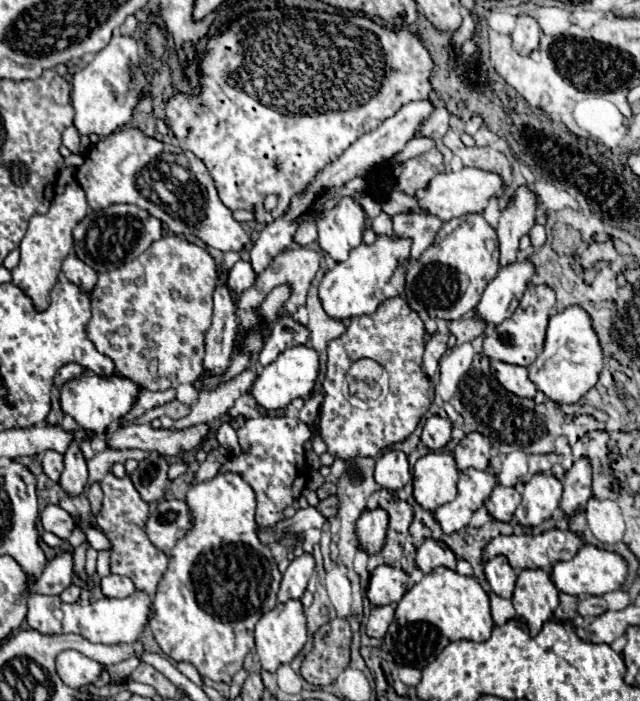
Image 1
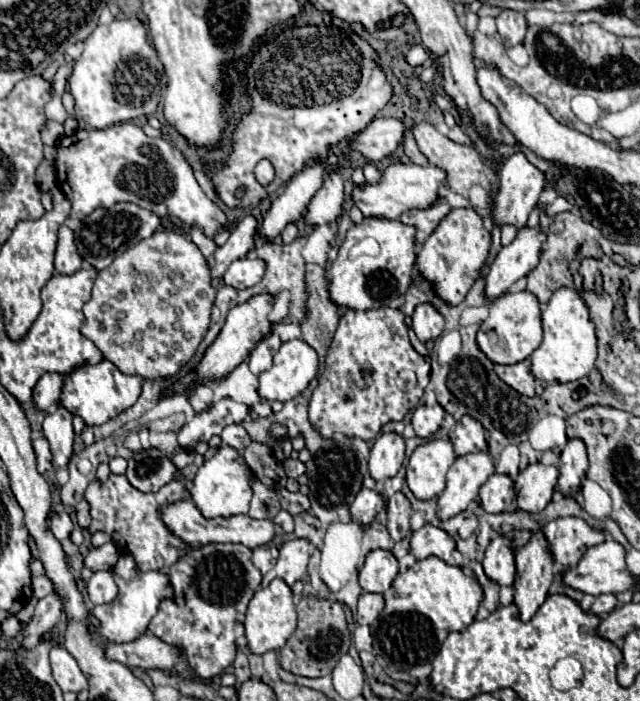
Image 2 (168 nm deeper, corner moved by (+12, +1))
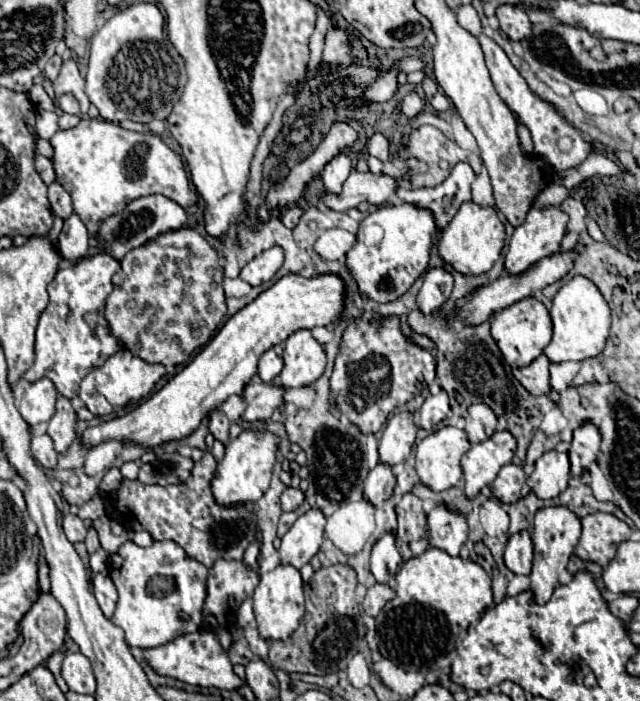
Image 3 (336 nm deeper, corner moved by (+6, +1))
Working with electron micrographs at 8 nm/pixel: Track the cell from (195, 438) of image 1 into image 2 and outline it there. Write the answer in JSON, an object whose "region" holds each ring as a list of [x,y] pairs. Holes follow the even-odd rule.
{"region":[[[222,399],[210,405],[206,411],[196,413],[180,431],[176,431],[176,439],[180,449],[192,451],[196,443],[210,441],[212,435],[220,435],[226,425],[242,423],[248,417],[248,407],[230,399]]]}

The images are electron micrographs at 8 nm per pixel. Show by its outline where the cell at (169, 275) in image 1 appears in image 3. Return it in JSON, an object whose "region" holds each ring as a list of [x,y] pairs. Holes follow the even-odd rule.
{"region":[[[182,227],[158,235],[156,239],[132,249],[120,261],[120,271],[114,275],[114,291],[106,301],[106,319],[118,341],[148,363],[180,365],[188,363],[202,345],[206,345],[216,333],[222,317],[226,315],[226,297],[222,289],[222,267],[218,265],[218,253],[210,243],[194,229]]]}

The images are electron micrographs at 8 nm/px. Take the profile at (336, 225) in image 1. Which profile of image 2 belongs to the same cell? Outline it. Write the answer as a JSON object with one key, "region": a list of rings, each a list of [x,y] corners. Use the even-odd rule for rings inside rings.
{"region":[[[328,173],[328,177],[324,179],[324,185],[312,197],[304,219],[312,227],[332,225],[342,215],[342,203],[344,203],[342,175],[340,173]]]}

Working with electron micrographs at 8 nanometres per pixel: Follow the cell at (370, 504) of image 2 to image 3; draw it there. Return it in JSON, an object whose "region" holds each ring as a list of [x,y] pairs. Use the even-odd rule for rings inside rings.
{"region":[[[378,463],[374,469],[370,469],[366,483],[364,483],[364,495],[372,505],[382,505],[386,499],[392,497],[396,485],[396,477],[392,473],[392,467],[388,463]]]}

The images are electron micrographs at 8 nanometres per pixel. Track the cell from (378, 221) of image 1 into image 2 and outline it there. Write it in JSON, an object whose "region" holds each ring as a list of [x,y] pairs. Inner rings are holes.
{"region":[[[394,163],[388,165],[382,173],[382,181],[378,185],[368,185],[364,189],[354,187],[352,197],[356,207],[364,217],[382,217],[382,219],[398,219],[406,209],[428,209],[436,205],[440,199],[440,189],[446,187],[446,171],[440,167],[420,167],[414,163]]]}

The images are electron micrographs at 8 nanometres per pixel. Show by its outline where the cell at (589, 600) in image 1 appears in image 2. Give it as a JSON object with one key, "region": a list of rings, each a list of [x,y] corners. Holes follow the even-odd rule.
{"region":[[[598,595],[598,597],[594,599],[590,611],[592,611],[594,615],[606,615],[606,613],[610,613],[616,605],[618,605],[618,601],[616,601],[614,595]]]}

